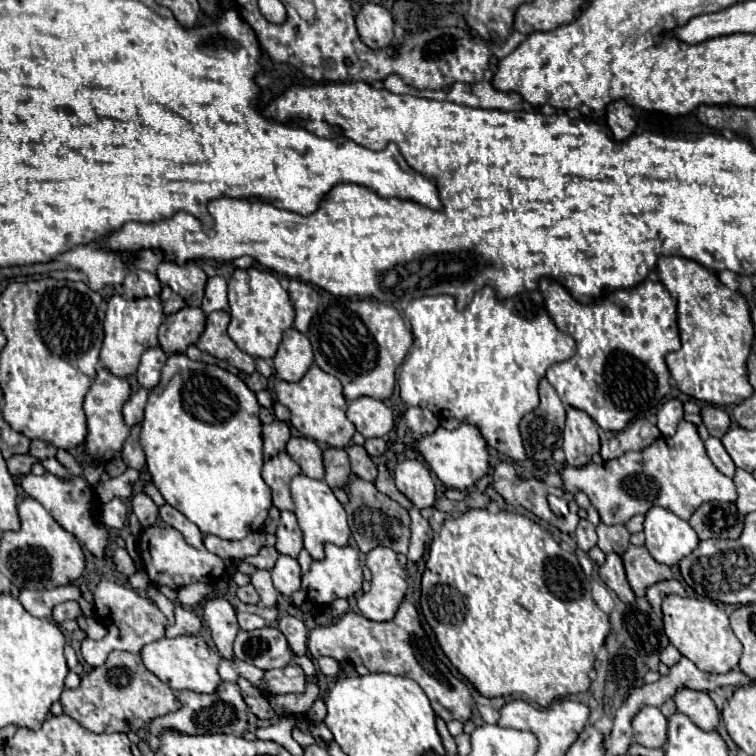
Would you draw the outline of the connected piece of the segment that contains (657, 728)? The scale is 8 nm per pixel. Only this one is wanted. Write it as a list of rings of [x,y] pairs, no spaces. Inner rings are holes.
[[[655,706],[641,708],[633,718],[633,740],[647,748],[663,748],[667,742],[667,718]]]

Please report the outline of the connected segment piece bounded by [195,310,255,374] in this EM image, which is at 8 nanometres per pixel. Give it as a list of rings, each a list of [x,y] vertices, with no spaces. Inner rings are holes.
[[[223,310],[211,312],[207,316],[205,332],[201,334],[201,338],[197,340],[195,346],[201,352],[211,354],[213,358],[231,362],[237,370],[241,370],[245,374],[253,374],[255,372],[255,358],[241,352],[235,346],[235,342],[227,336],[227,326],[229,326],[229,314],[227,312],[223,312]]]

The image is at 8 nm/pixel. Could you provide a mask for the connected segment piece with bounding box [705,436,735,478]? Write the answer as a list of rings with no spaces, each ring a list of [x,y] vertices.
[[[711,436],[711,438],[705,442],[705,448],[707,448],[707,454],[709,454],[711,462],[717,466],[717,470],[719,470],[719,472],[723,472],[725,476],[733,478],[733,474],[735,474],[735,464],[733,464],[731,456],[727,454],[725,446],[721,444],[721,440]]]

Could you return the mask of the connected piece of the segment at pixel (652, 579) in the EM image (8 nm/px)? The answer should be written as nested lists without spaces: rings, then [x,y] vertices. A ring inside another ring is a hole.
[[[629,546],[623,554],[623,566],[627,572],[627,580],[635,592],[635,596],[645,596],[645,590],[661,580],[673,578],[669,566],[659,564],[649,556],[645,546]]]

